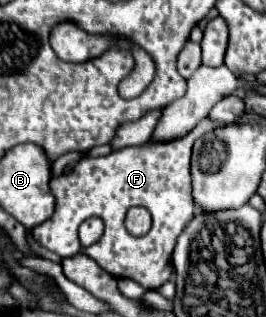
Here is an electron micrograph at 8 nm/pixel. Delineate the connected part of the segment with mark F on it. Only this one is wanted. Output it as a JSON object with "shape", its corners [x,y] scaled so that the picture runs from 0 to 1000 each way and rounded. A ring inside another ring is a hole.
{"shape":[[[767,372],[767,379],[744,385],[744,397],[729,410],[714,410],[714,423],[699,423],[669,442],[556,448],[556,454],[534,454],[534,461],[429,473],[406,492],[327,495],[297,505],[274,521],[271,536],[192,565],[184,587],[195,612],[211,618],[211,662],[203,662],[188,694],[150,707],[150,719],[128,719],[128,751],[158,776],[173,776],[180,789],[211,795],[233,814],[278,808],[278,801],[293,801],[293,770],[301,770],[293,713],[323,688],[361,681],[391,700],[391,738],[376,744],[376,757],[361,770],[316,782],[323,808],[361,820],[368,839],[383,852],[398,852],[414,871],[489,877],[489,883],[519,890],[526,902],[541,902],[549,915],[602,909],[617,890],[632,890],[654,871],[654,839],[639,826],[654,757],[684,732],[692,707],[722,688],[729,656],[737,656],[729,631],[722,631],[722,568],[714,568],[714,473],[722,473],[722,454],[729,454],[737,435],[752,435],[759,423],[774,423],[774,416],[820,404],[820,397],[842,397],[842,391]],[[496,650],[534,650],[571,675],[571,719],[549,744],[511,751],[466,713],[466,681],[474,681],[481,656],[496,656]]]}

